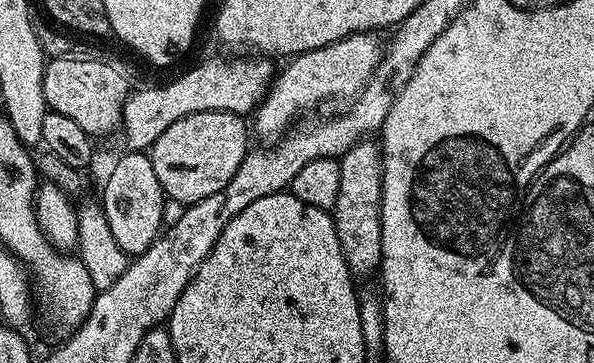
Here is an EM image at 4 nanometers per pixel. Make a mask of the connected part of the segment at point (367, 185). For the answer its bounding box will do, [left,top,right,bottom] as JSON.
[331,140,382,278]

